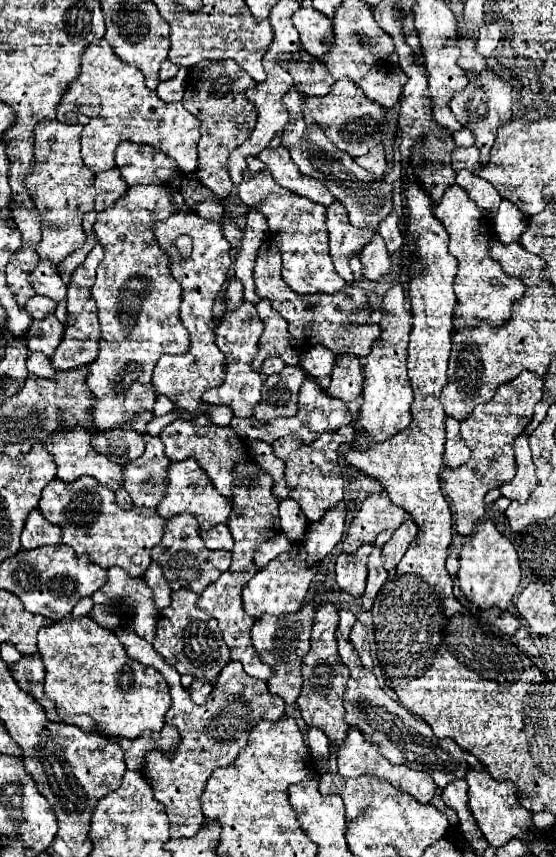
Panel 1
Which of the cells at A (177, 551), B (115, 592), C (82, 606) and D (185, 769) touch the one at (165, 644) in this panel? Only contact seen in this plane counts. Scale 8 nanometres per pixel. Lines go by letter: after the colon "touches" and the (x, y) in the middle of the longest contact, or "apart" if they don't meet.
A: touches (186, 589)
B: touches (155, 627)
C: apart
D: touches (164, 660)

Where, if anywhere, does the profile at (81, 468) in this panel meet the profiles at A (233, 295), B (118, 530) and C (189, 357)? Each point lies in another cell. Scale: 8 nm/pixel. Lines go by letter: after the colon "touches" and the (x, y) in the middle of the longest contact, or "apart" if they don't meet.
A: apart
B: touches (89, 476)
C: apart

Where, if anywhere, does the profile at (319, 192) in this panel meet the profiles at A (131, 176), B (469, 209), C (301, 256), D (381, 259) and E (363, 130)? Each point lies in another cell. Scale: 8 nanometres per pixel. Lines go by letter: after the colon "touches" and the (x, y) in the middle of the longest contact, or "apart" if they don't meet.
A: apart
B: apart
C: touches (287, 188)
D: apart
E: apart

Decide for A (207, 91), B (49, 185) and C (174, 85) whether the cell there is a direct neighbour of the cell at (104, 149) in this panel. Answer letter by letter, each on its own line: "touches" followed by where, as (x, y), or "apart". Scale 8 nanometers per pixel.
A: touches (199, 130)
B: touches (79, 142)
C: touches (165, 100)

